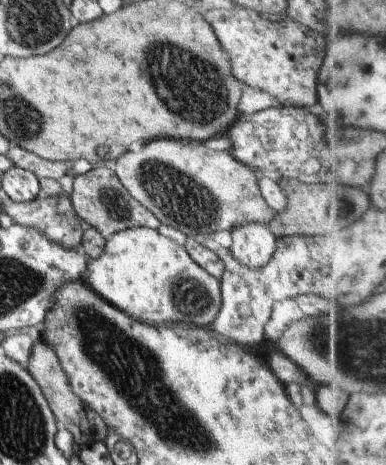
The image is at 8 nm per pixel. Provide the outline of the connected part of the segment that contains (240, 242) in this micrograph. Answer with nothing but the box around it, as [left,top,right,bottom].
[230,223,277,268]

